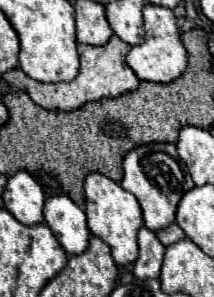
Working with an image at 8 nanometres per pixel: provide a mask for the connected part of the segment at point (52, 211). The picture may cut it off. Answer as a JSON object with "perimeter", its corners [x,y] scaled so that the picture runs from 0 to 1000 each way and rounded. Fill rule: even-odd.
{"perimeter":[[[234,663],[206,684],[206,744],[318,859],[364,859],[402,845],[421,805],[402,724],[327,663]]]}

